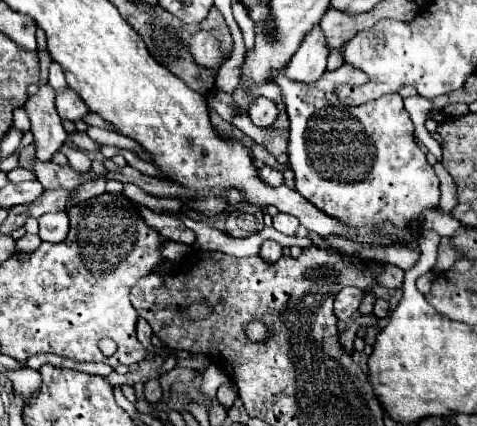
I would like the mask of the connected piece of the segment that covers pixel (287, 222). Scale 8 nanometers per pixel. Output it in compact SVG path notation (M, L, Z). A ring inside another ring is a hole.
M279 213L277 217L273 217L273 227L285 235L295 235L297 227L299 227L299 221L293 219L293 215L287 215L287 213Z

